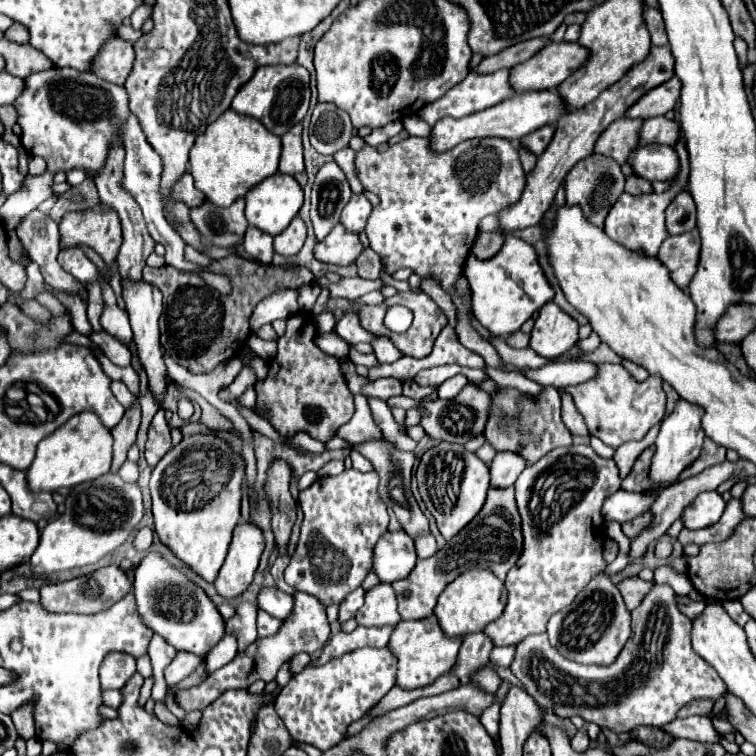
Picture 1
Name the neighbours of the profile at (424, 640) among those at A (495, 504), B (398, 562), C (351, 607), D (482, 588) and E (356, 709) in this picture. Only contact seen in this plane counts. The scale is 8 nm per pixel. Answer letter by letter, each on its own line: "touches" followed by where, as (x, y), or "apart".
A: touches (416, 619)
B: apart
C: apart
D: touches (442, 629)
E: touches (396, 663)

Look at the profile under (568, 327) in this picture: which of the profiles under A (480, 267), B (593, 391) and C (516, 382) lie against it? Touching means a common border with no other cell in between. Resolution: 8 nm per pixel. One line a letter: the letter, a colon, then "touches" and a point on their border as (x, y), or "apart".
A: touches (545, 303)
B: apart
C: apart

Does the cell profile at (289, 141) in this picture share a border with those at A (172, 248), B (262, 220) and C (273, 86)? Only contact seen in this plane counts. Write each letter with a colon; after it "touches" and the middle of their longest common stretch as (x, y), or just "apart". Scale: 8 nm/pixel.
A: apart
B: touches (285, 173)
C: touches (291, 127)

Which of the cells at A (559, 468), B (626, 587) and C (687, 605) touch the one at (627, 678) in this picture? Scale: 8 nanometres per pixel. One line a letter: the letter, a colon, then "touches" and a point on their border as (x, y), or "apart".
A: touches (530, 635)
B: touches (643, 597)
C: touches (681, 611)

